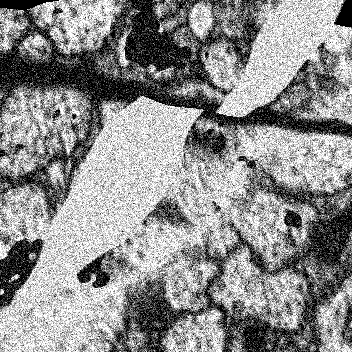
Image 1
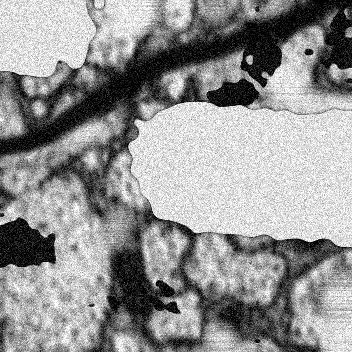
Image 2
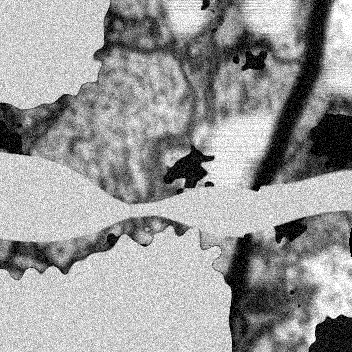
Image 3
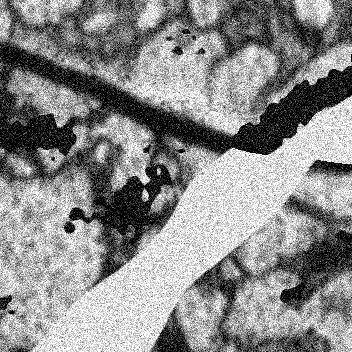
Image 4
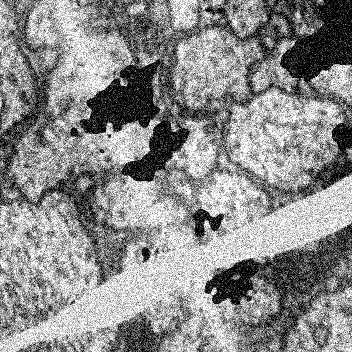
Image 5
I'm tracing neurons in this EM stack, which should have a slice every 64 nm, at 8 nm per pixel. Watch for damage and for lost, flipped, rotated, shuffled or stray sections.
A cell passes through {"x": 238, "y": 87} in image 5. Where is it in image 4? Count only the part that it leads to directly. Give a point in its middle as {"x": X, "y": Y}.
{"x": 169, "y": 64}

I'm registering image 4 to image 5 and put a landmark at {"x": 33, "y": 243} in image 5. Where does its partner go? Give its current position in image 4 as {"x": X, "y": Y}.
{"x": 32, "y": 215}

